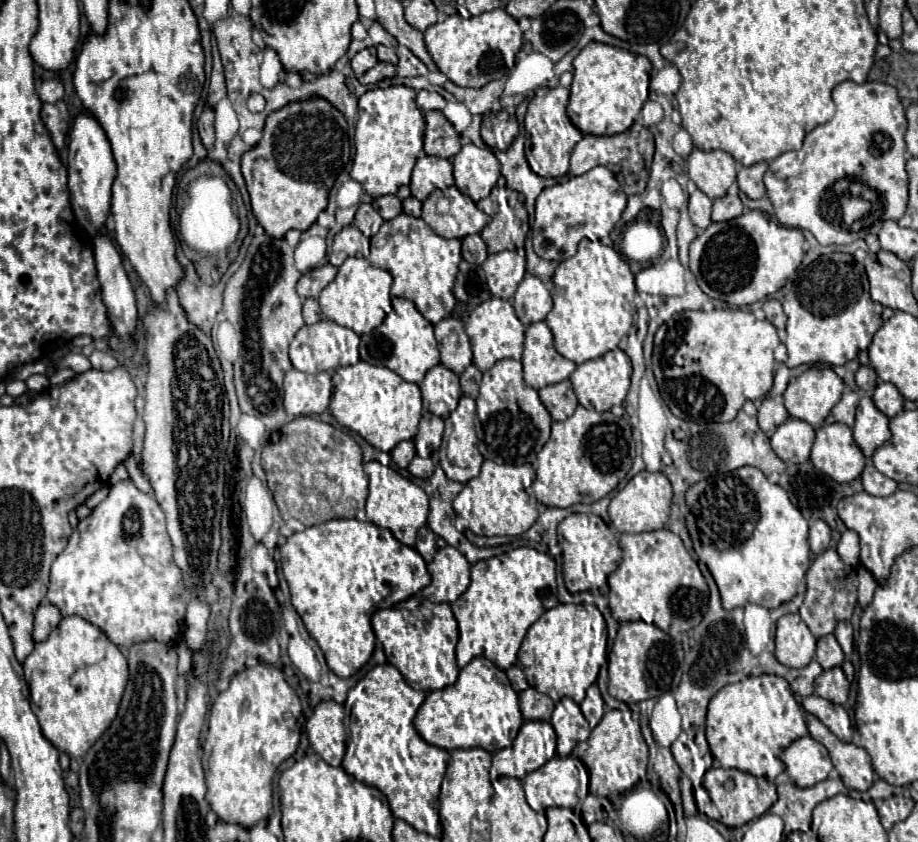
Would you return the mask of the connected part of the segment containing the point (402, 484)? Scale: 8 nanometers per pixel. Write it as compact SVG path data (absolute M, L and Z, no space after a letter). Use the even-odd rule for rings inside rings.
M369 461L363 465L363 469L369 477L369 497L365 505L367 521L375 523L381 529L389 529L395 535L395 539L399 539L403 545L413 547L419 527L423 527L427 521L427 513L429 513L427 493L415 483L411 483L409 479L401 477L391 467L381 465L379 461Z

